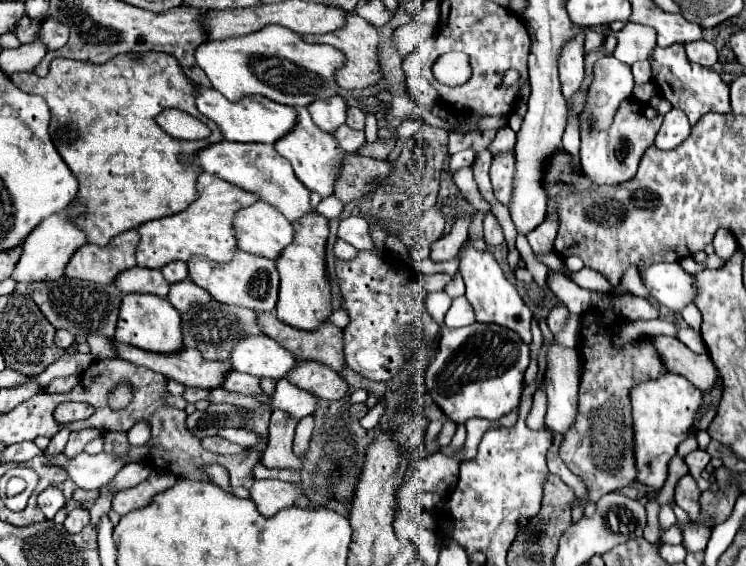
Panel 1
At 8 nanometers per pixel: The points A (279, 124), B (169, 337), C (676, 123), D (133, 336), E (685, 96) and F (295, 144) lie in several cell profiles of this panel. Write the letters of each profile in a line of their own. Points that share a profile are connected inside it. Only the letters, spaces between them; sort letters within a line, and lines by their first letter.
A
B D
C
E
F

